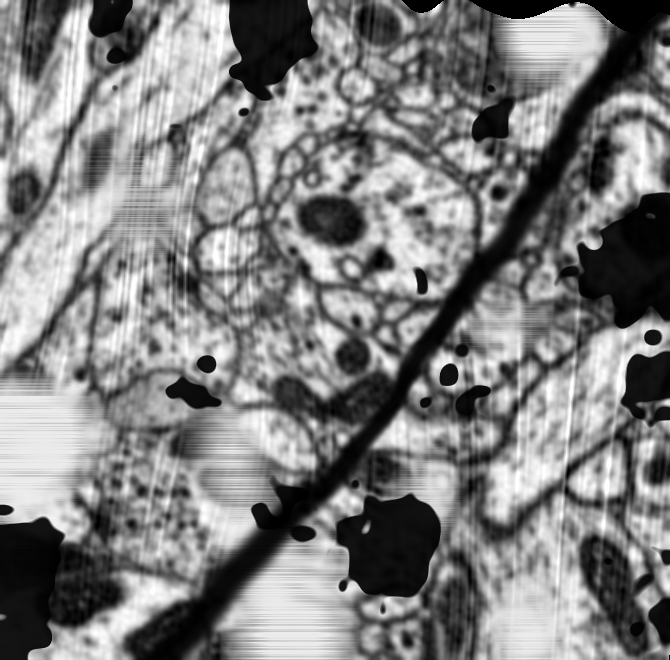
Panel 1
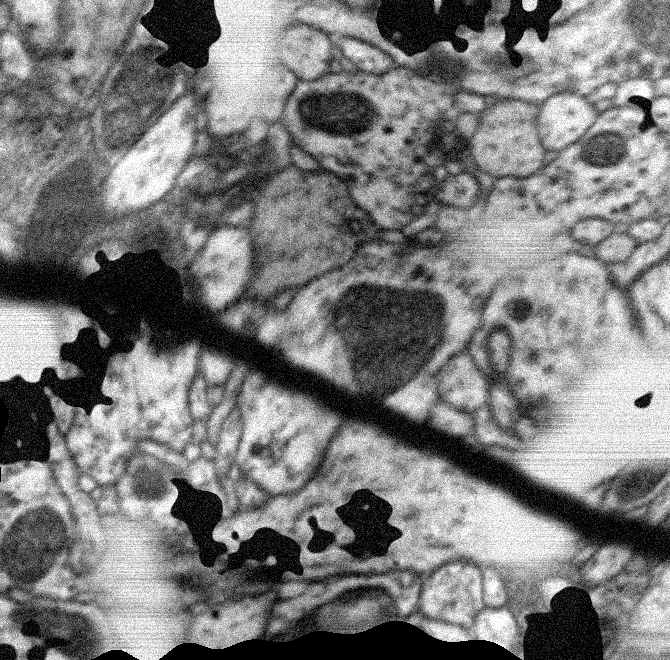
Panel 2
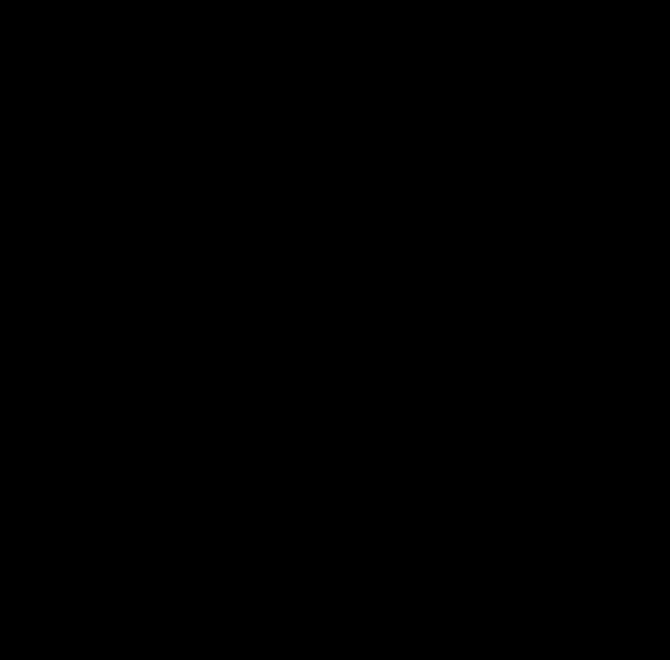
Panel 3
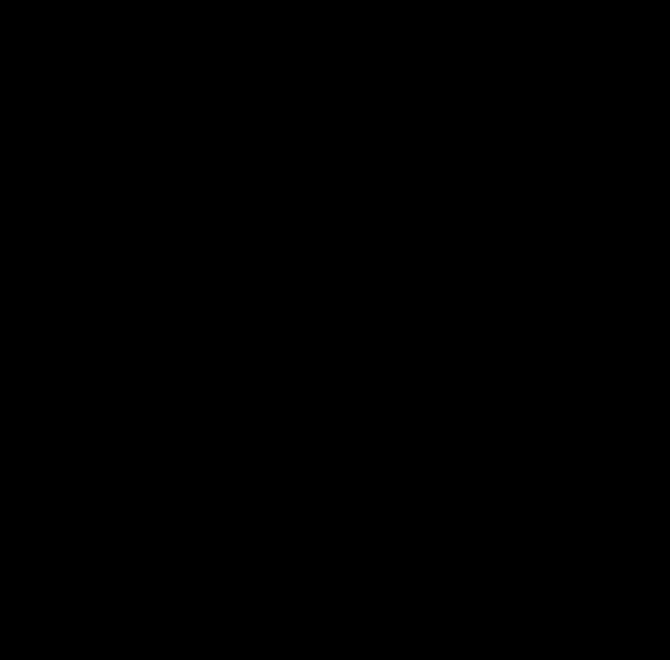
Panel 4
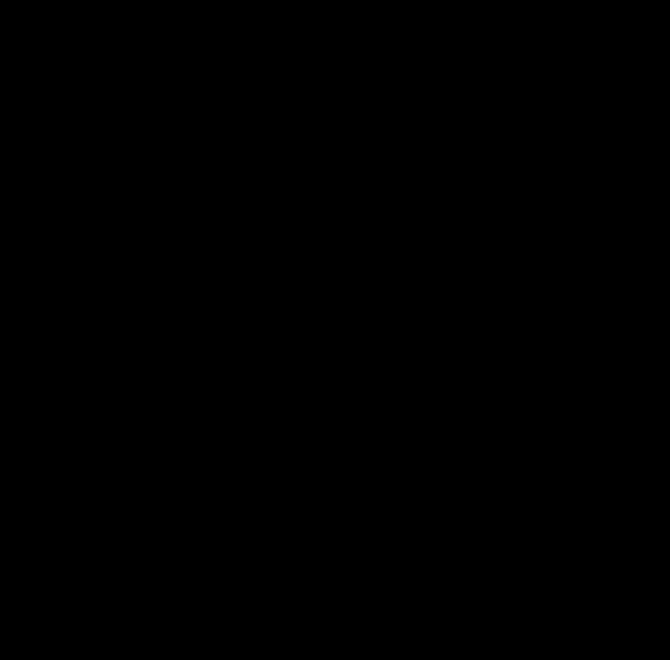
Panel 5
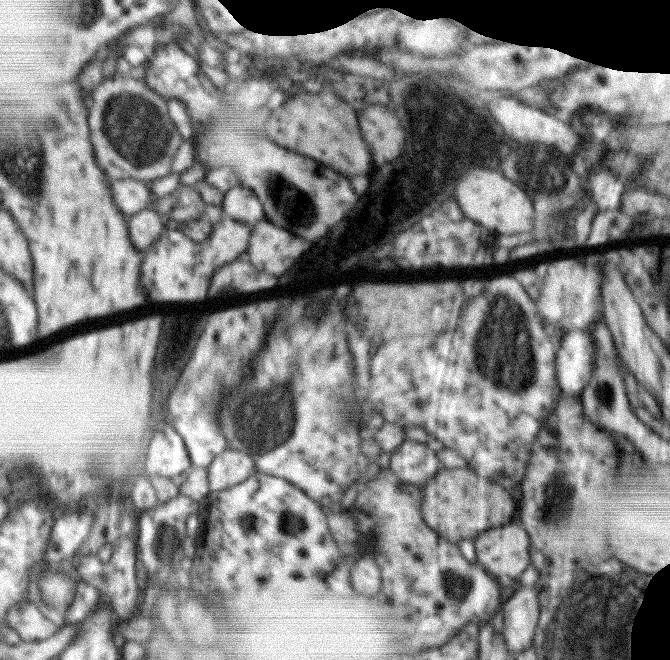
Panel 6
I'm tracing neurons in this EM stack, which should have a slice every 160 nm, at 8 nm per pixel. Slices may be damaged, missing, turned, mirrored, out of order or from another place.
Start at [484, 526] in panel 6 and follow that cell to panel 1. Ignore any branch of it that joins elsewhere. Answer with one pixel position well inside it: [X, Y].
[226, 189]

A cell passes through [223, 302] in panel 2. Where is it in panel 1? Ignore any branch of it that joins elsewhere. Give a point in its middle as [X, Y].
[279, 436]

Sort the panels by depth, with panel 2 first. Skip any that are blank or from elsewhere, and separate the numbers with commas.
2, 6, 1

